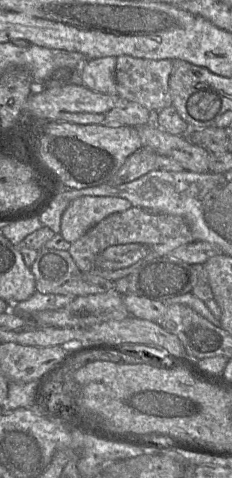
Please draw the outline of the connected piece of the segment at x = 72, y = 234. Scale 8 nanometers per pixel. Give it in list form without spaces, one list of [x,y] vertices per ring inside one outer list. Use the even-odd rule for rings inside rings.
[[[81,196],[73,200],[63,212],[60,234],[66,241],[73,243],[109,215],[131,207],[127,199],[120,197]]]

